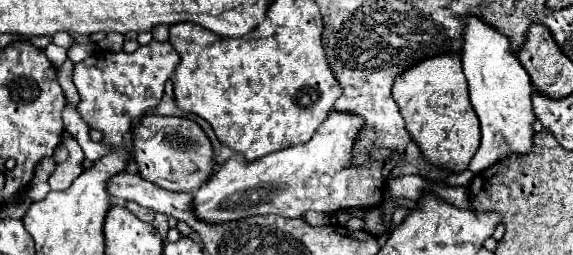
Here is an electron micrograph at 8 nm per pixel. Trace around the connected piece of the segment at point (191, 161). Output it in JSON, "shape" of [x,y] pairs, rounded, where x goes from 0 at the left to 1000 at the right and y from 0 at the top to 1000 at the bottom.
{"shape":[[[255,455],[234,518],[234,627],[244,690],[297,753],[339,753],[370,690],[370,565],[360,518],[332,463]]]}

